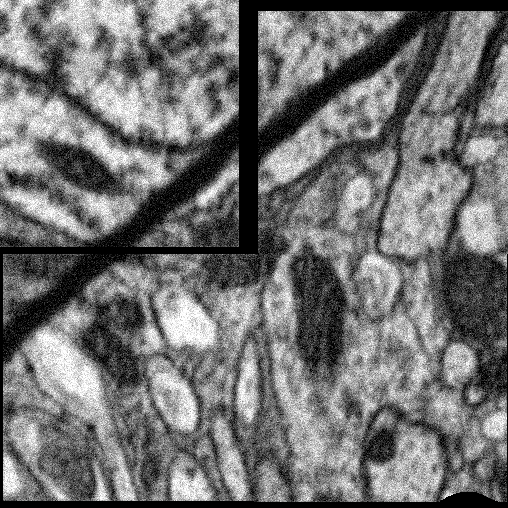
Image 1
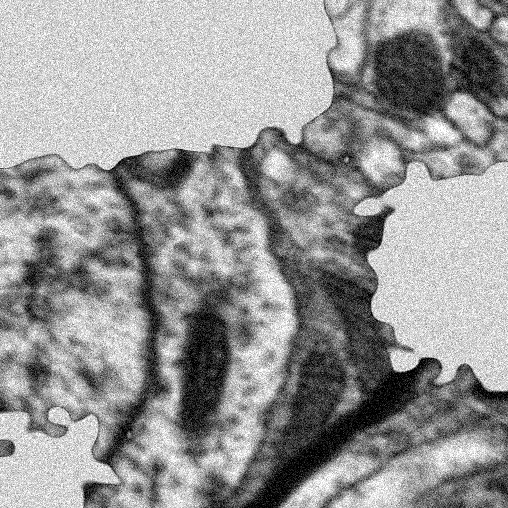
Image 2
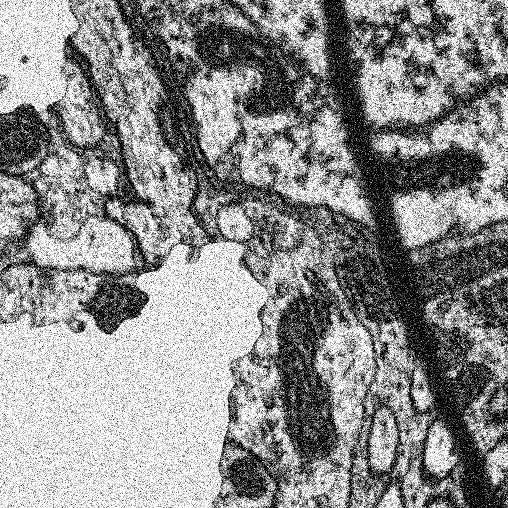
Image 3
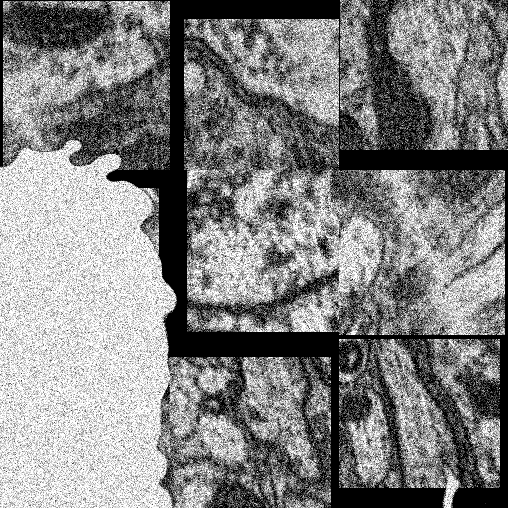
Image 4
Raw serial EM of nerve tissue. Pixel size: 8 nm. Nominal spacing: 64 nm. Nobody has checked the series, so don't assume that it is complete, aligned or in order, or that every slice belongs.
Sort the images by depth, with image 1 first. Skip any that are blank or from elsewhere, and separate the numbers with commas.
1, 3, 2, 4

